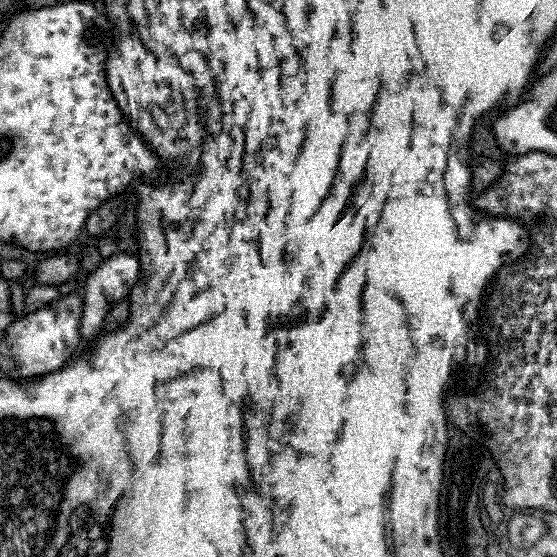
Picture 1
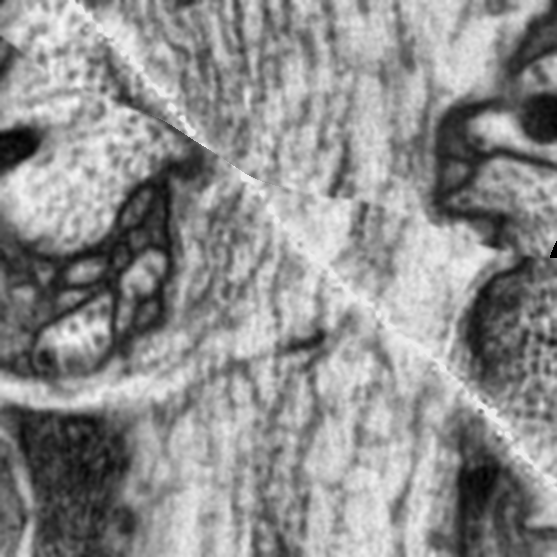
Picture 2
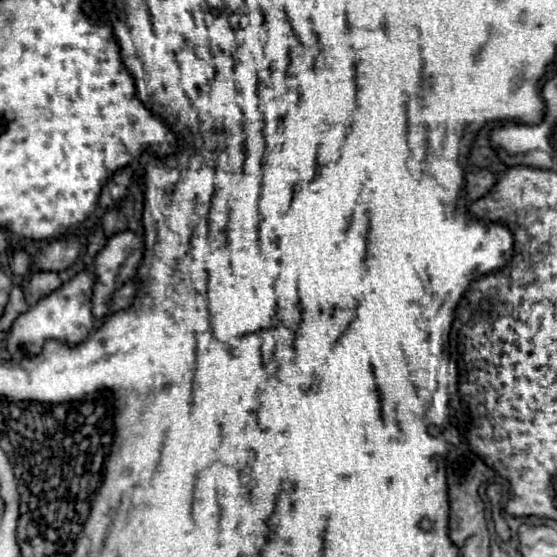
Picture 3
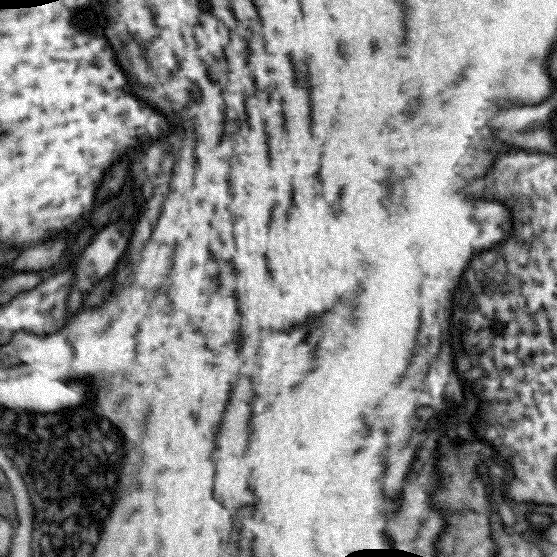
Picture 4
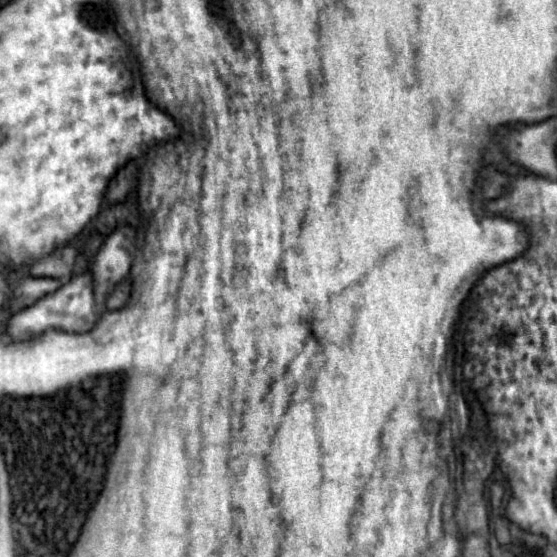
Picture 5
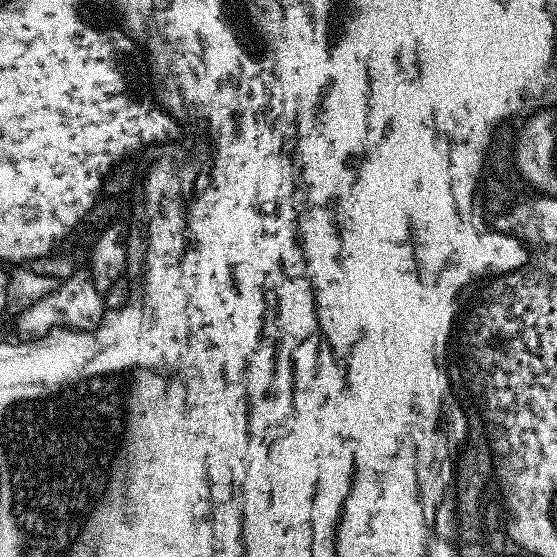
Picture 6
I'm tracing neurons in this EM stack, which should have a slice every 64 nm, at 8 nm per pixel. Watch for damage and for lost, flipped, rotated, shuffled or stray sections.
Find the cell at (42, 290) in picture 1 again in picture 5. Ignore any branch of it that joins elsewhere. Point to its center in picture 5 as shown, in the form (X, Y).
(30, 289)

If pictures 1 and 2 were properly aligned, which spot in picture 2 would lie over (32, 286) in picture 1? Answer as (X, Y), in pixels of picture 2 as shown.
(65, 286)

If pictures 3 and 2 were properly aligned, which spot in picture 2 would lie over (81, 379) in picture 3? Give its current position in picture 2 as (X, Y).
(102, 390)

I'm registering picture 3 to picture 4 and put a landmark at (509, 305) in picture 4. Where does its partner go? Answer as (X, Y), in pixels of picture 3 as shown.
(507, 326)

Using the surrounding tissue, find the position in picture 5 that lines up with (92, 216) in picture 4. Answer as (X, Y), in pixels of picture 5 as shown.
(100, 224)

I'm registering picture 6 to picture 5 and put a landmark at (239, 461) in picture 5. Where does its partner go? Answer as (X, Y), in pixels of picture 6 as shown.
(243, 465)

